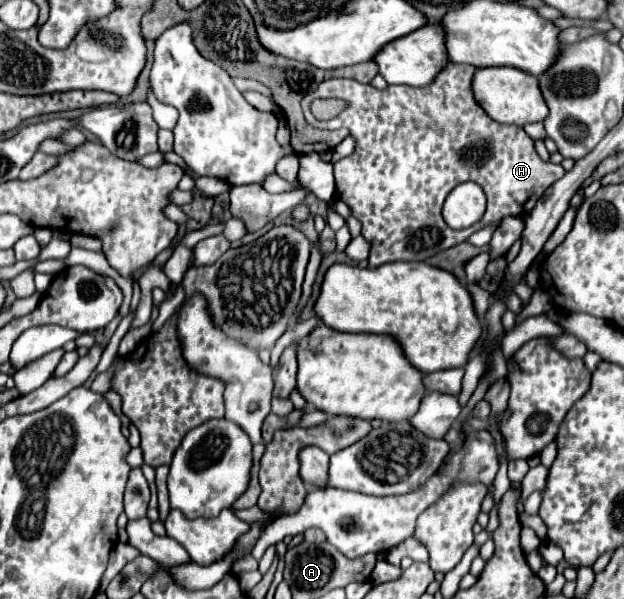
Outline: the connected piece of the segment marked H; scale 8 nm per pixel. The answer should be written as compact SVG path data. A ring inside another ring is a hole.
M448 64L438 78L426 88L414 86L388 86L386 90L376 90L370 84L360 84L356 80L346 78L330 78L318 84L318 88L302 98L302 110L306 120L316 128L340 128L346 126L350 134L356 138L356 150L348 158L342 158L334 164L336 176L336 198L348 204L352 216L362 224L362 236L370 244L368 266L376 268L386 262L424 262L430 256L448 250L464 240L468 240L474 232L488 228L490 224L500 222L504 216L522 216L524 204L534 194L534 204L542 192L554 184L554 180L562 178L566 172L560 164L544 162L536 148L534 140L520 126L498 124L486 116L482 106L474 100L472 92L472 76L474 68L468 64ZM314 98L342 98L350 106L328 122L320 122L310 112L310 102ZM466 180L474 180L482 186L488 198L486 214L480 222L470 226L470 230L452 230L446 226L440 210L448 192Z

